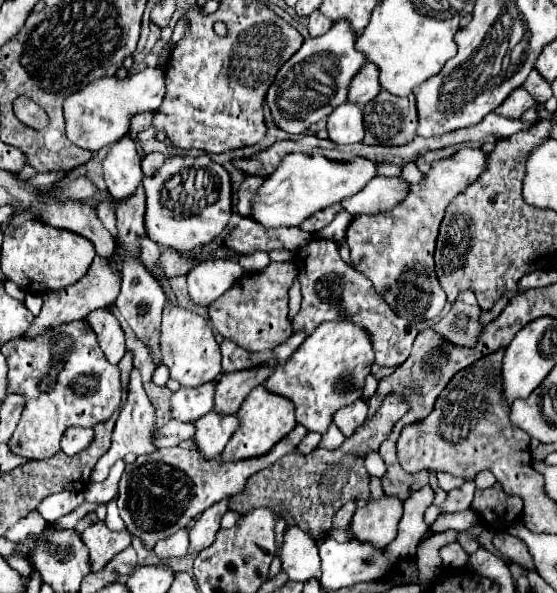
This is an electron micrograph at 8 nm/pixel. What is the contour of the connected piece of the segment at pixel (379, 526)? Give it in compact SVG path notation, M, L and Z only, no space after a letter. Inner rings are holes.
M383 495L381 499L369 499L363 509L353 515L349 533L353 539L371 543L377 549L389 545L397 535L397 523L403 515L403 503L393 495Z

